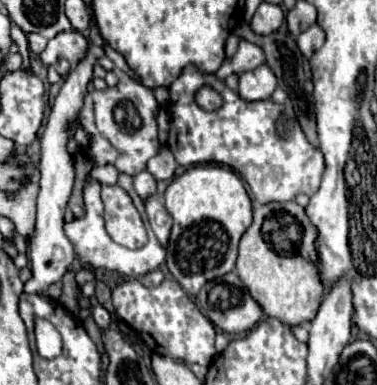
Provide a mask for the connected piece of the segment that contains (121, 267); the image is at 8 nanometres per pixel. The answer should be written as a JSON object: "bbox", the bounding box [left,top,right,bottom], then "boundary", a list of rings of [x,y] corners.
{"bbox":[65,173,165,277],"boundary":[[[121,173],[117,185],[123,187],[123,189],[129,193],[129,197],[133,199],[133,205],[137,207],[137,211],[139,211],[141,217],[143,217],[143,223],[145,223],[147,233],[149,233],[149,241],[147,241],[145,247],[141,247],[141,249],[127,249],[127,247],[117,245],[117,243],[109,237],[109,233],[107,233],[105,227],[103,227],[103,217],[101,217],[99,183],[87,183],[87,185],[85,185],[85,191],[83,191],[83,199],[85,199],[85,215],[83,215],[81,219],[75,219],[73,223],[65,223],[65,233],[67,233],[69,241],[73,243],[77,255],[81,257],[81,261],[83,261],[85,265],[89,265],[89,267],[93,267],[93,269],[101,267],[101,269],[117,271],[117,273],[121,273],[121,275],[125,275],[125,277],[141,277],[141,275],[145,275],[145,273],[149,273],[149,271],[155,271],[155,269],[165,261],[165,249],[159,245],[157,237],[155,237],[153,231],[149,229],[149,221],[147,221],[145,205],[143,205],[143,201],[139,199],[139,195],[137,195],[135,189],[133,189],[133,177]]]}

